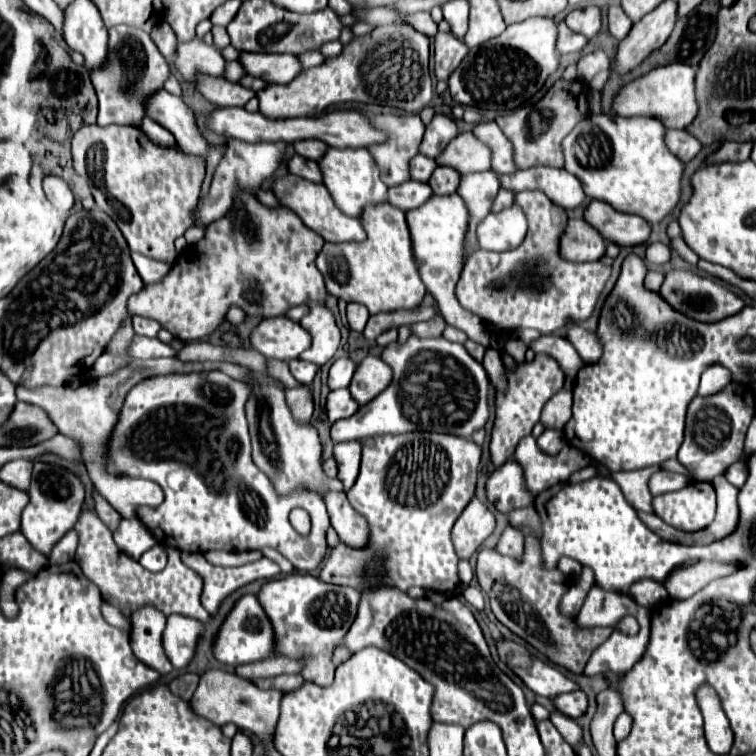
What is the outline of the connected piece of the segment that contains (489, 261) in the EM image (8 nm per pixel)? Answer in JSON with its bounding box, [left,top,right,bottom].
[455,191,611,335]

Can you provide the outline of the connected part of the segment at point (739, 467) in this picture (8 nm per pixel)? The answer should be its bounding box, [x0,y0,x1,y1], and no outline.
[725,461,747,489]

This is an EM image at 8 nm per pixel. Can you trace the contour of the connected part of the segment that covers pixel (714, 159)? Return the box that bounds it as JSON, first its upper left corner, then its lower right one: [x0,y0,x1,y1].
[707,141,751,163]

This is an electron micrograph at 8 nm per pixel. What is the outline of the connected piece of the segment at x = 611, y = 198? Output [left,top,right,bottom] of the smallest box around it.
[563,115,683,223]

